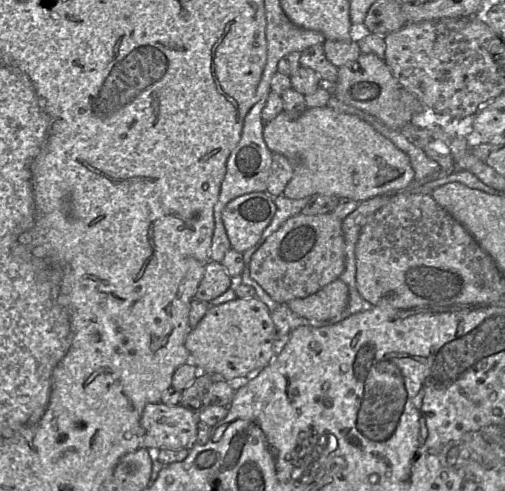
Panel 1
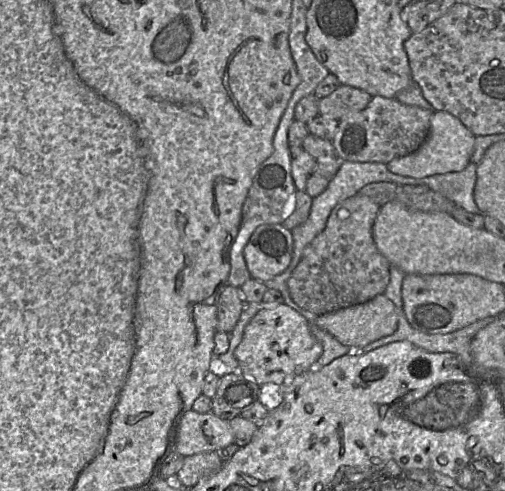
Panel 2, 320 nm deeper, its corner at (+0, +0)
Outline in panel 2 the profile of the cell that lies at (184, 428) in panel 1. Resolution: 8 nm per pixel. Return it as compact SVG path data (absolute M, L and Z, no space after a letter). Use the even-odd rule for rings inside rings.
M193 409L180 418L174 443L174 451L180 456L216 451L234 443L229 421L214 414L198 413Z

